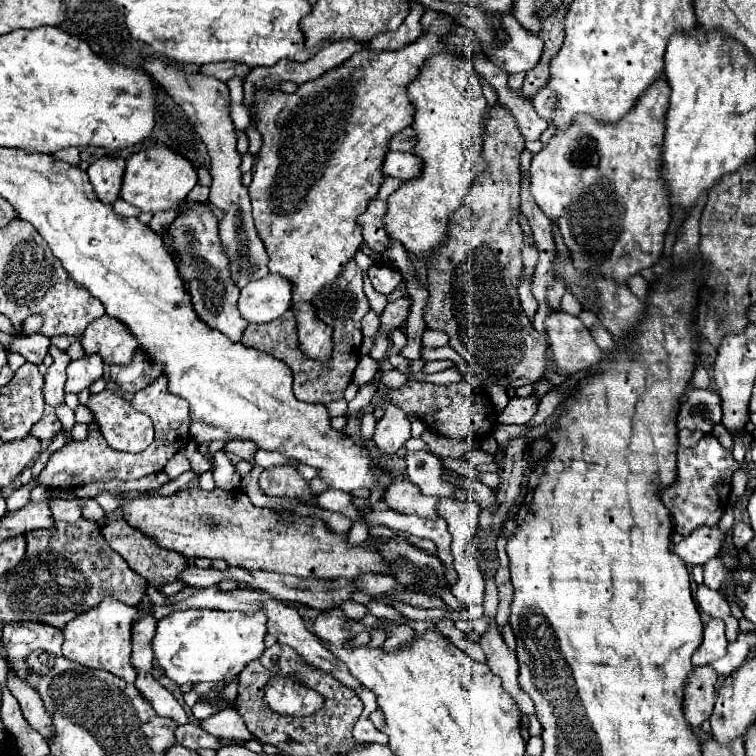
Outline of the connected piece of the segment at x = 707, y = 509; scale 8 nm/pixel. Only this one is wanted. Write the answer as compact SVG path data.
M704 435L696 447L680 447L676 465L676 481L658 491L662 503L670 509L674 531L690 535L696 527L718 525L728 505L732 473L740 467L740 463L732 457L732 451L722 447L714 435Z

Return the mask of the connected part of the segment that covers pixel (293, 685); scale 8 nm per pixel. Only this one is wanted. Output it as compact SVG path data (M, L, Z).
M270 677L264 687L264 703L280 715L304 717L316 713L320 705L324 705L324 697L314 689L304 687L304 683L292 677Z

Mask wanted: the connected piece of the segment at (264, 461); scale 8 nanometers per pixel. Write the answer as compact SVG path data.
M258 449L258 451L254 453L254 457L252 457L252 465L258 465L258 467L262 467L262 469L272 467L272 465L282 465L282 463L296 465L292 459L284 457L282 453L272 453L272 451L262 451L262 449Z

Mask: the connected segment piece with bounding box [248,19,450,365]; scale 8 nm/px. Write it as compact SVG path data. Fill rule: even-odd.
M438 19L428 33L400 51L362 49L332 71L300 85L292 95L282 91L256 93L256 127L264 137L264 145L258 153L260 157L256 159L252 183L248 187L252 215L270 257L270 273L292 283L290 311L296 313L298 349L320 365L328 365L332 361L332 329L316 317L312 301L316 299L316 293L328 285L328 281L334 281L340 275L340 269L344 269L344 265L362 247L362 235L356 219L366 211L368 201L374 199L380 189L382 161L390 139L414 119L414 107L406 97L406 85L418 75L430 55L444 49L440 35L448 29L450 21Z

